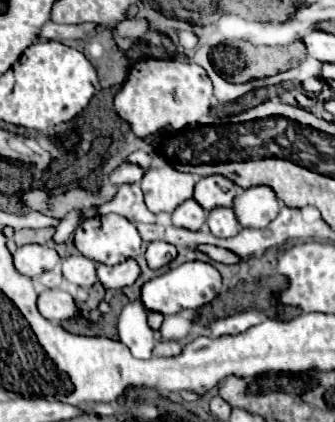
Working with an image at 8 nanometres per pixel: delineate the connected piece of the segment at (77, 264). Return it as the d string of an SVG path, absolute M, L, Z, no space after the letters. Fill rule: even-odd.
M71 255L63 261L63 277L83 289L89 289L97 281L95 263L85 255Z

